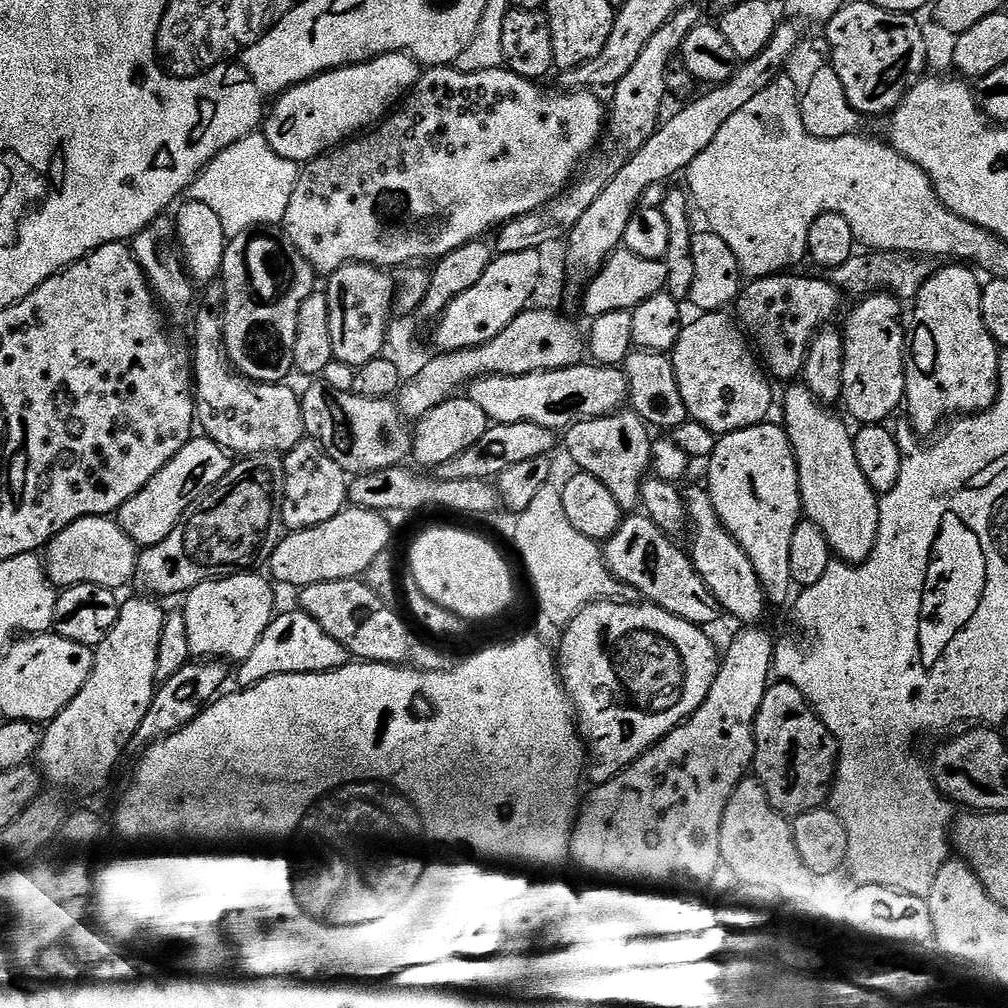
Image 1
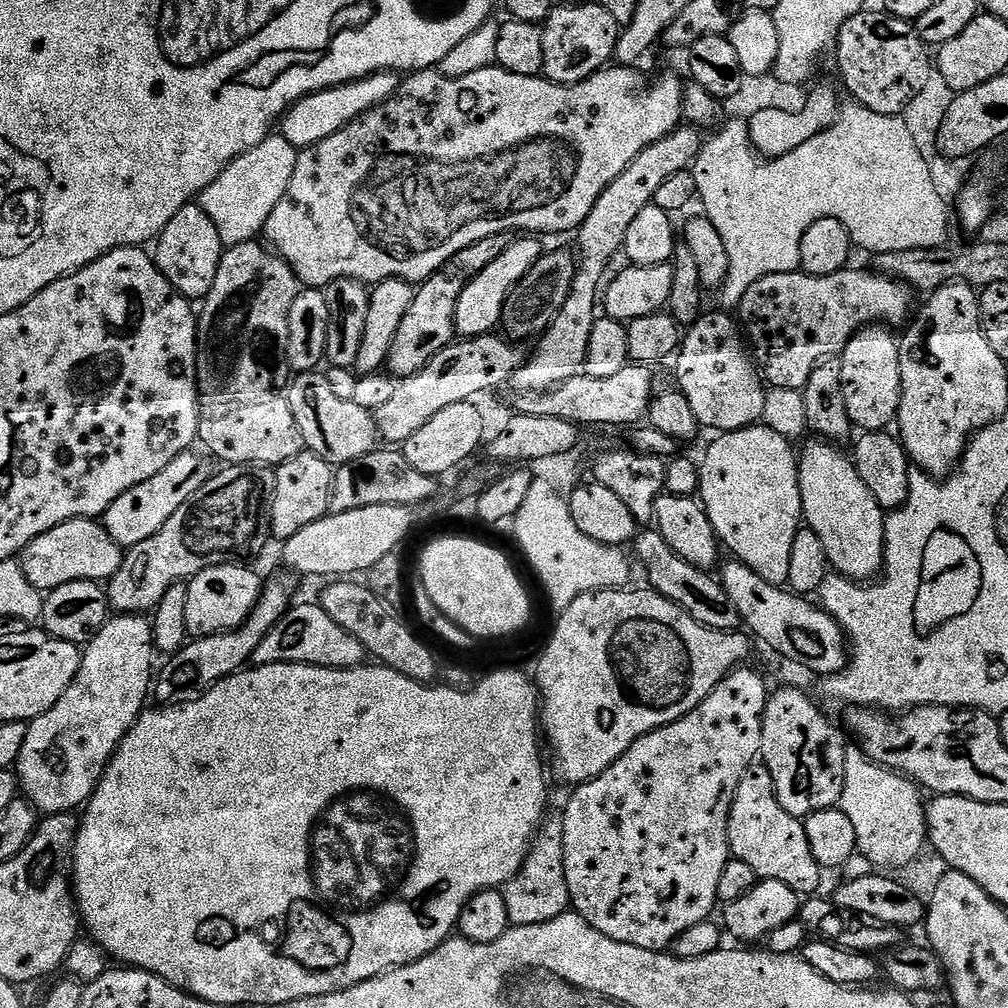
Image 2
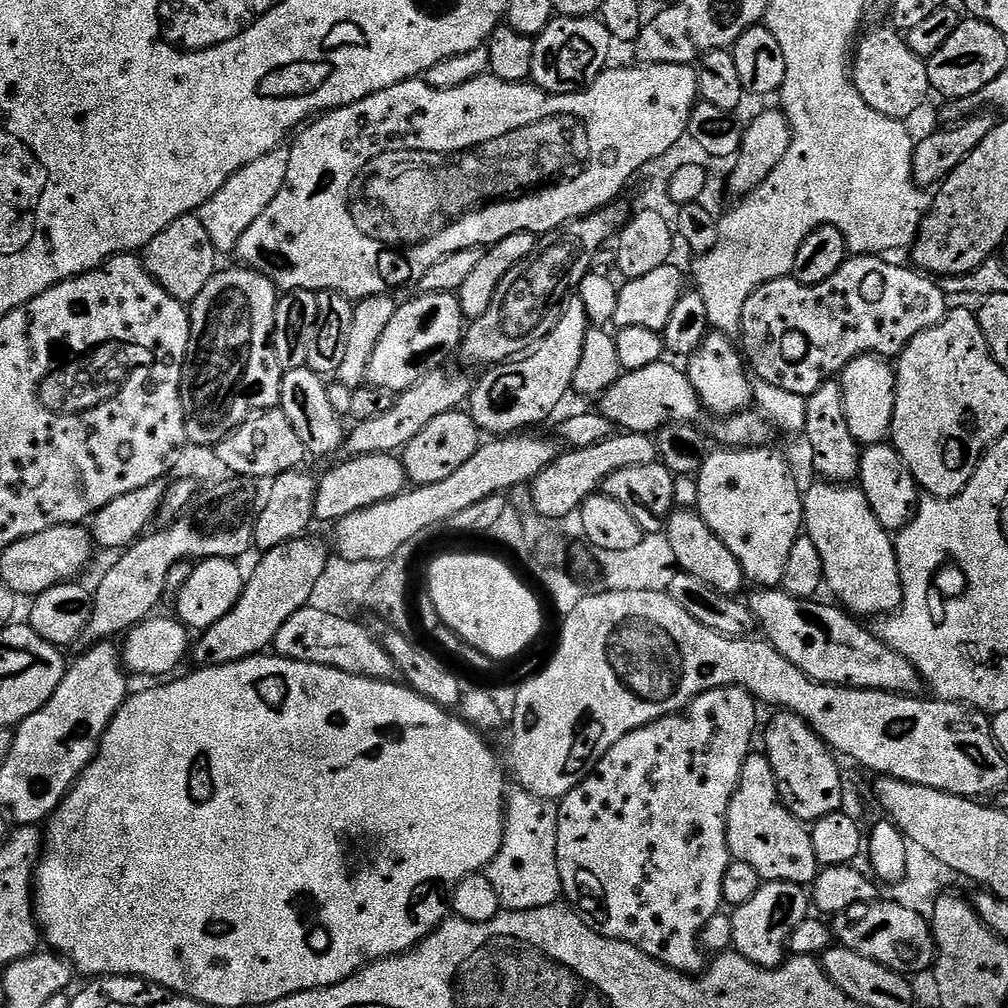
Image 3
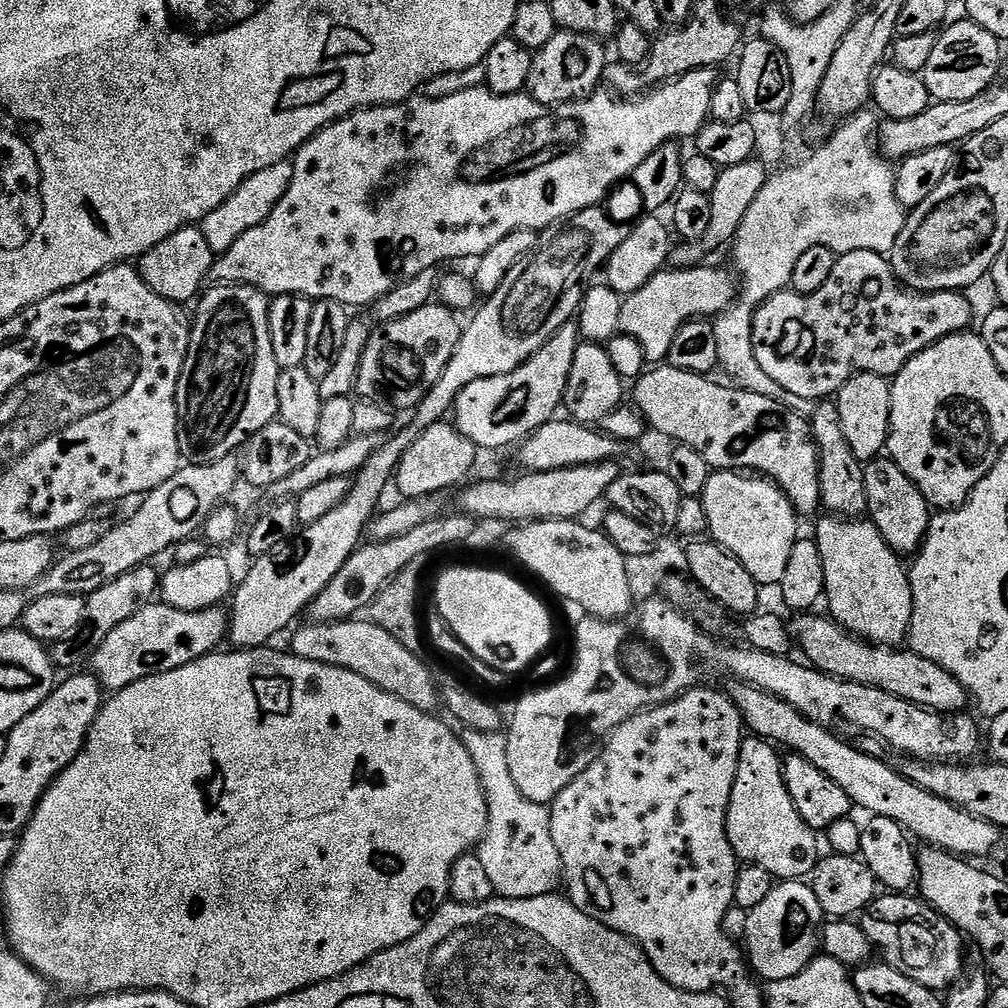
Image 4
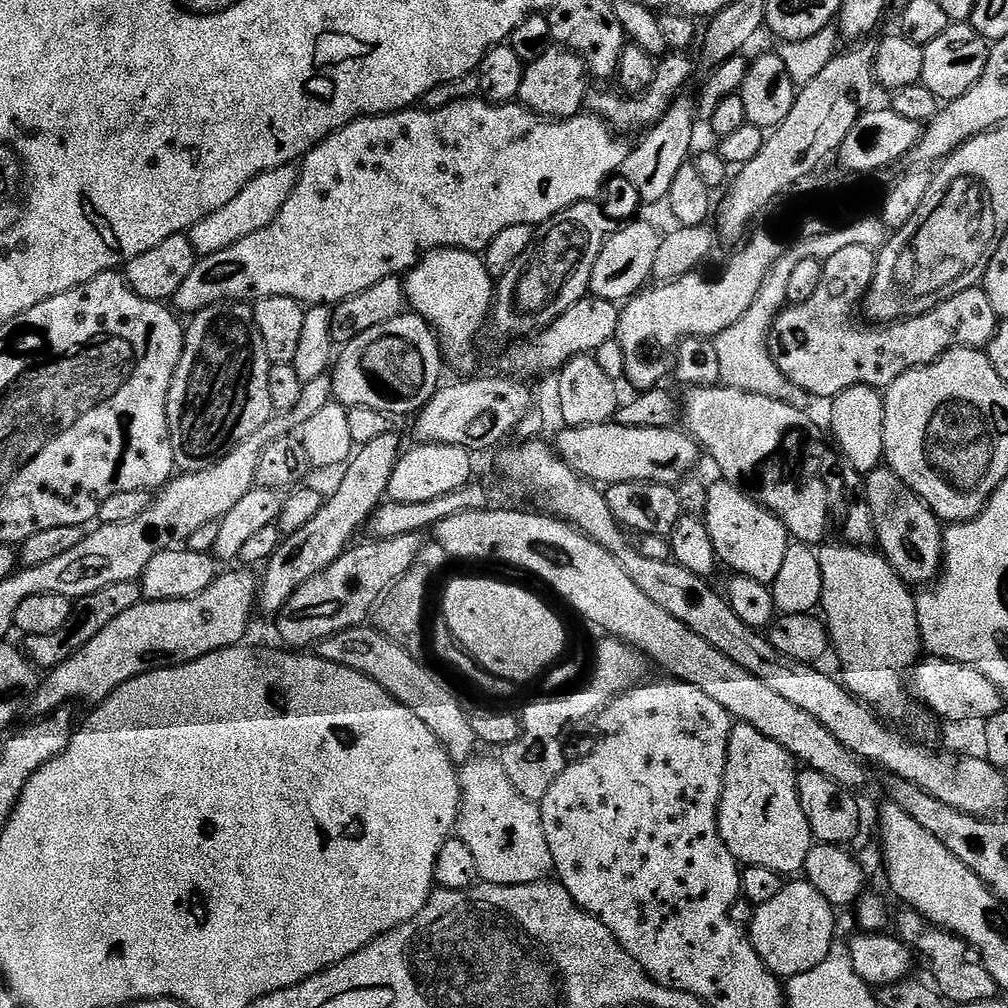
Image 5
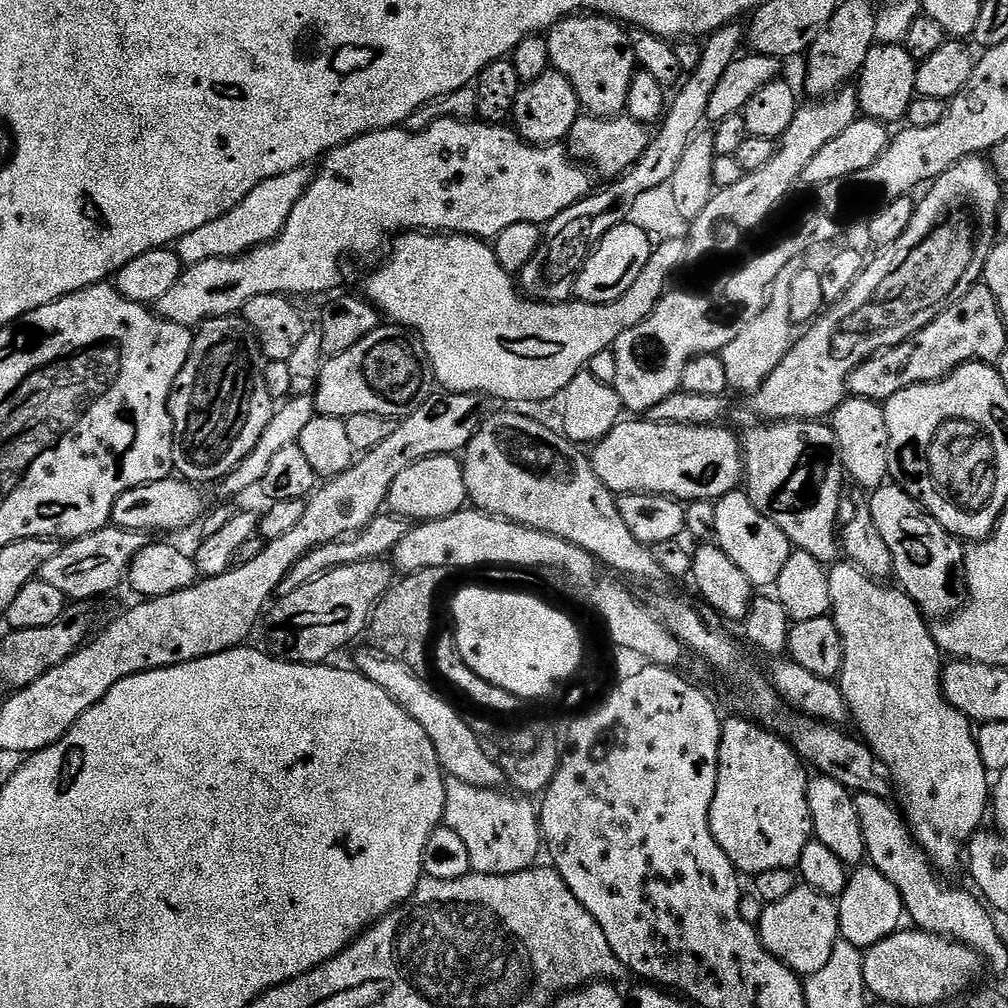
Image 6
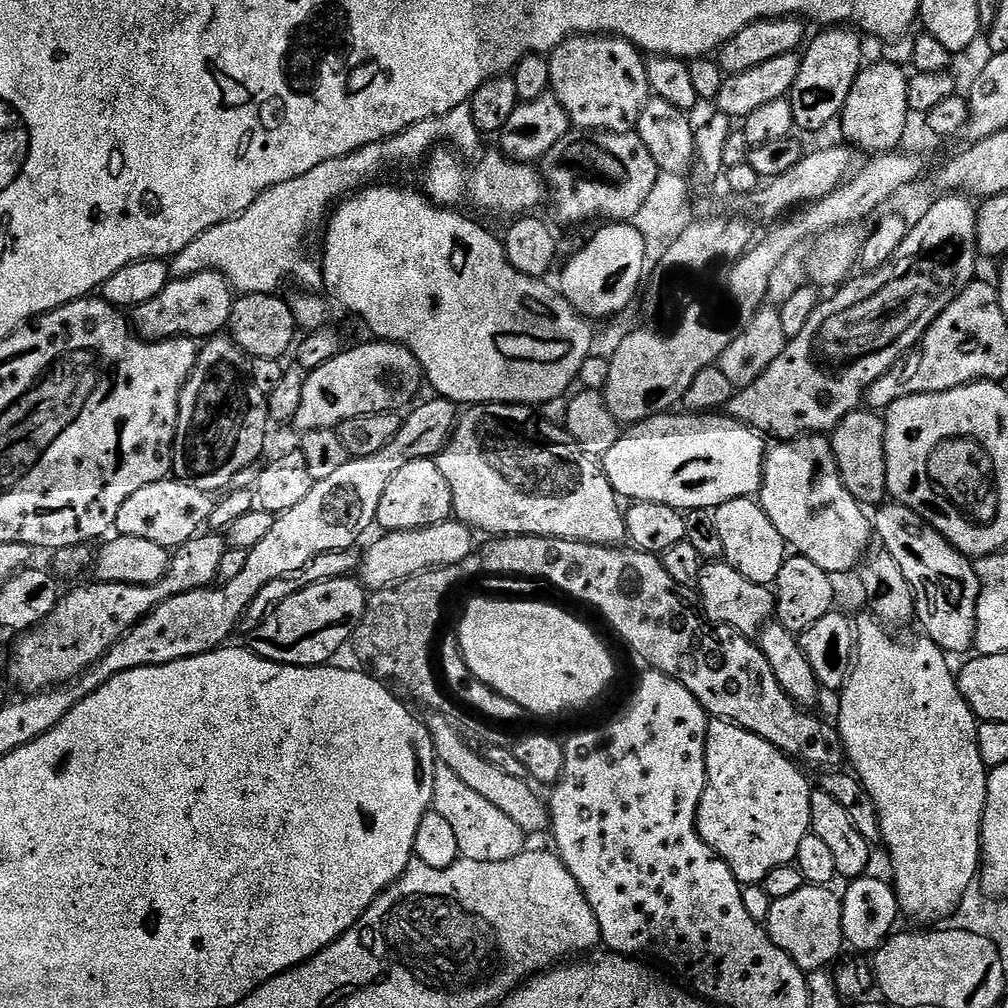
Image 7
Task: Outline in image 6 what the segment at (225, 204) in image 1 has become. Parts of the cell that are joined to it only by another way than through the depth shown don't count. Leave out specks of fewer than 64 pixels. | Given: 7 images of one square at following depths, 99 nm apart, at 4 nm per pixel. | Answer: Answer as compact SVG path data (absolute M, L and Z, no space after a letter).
M305 166L274 178L266 178L254 186L254 190L250 190L250 194L246 194L246 198L242 198L234 210L214 218L214 222L206 222L206 226L198 226L198 230L190 230L190 234L176 241L174 251L180 255L181 265L191 266L210 258L240 256L260 244L269 244L283 230L286 218L290 218L298 198L302 198L302 194L311 186L313 175L313 169Z

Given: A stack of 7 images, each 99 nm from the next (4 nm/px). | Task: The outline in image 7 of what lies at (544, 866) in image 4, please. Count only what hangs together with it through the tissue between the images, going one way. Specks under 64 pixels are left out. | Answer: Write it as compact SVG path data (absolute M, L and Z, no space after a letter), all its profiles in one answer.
M437 763L434 770L434 798L432 808L454 829L454 835L458 838L458 850L465 860L474 862L506 862L506 858L514 858L520 852L525 851L526 833L518 826L518 822L502 814L494 802L486 802L482 794L470 790L450 766Z

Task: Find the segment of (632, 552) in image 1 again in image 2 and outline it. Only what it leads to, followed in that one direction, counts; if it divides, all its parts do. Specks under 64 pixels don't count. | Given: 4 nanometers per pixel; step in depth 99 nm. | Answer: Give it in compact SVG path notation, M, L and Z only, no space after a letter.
M641 531L634 541L635 548L641 562L644 563L645 570L648 571L648 580L652 583L649 585L655 592L662 594L682 610L686 610L686 614L690 614L690 618L694 618L702 626L723 632L730 632L741 627L740 615L736 613L736 607L730 602L730 594L726 594L719 579L705 569L695 568L687 564L685 560L681 560L675 552L670 550L670 546L666 546L659 531Z

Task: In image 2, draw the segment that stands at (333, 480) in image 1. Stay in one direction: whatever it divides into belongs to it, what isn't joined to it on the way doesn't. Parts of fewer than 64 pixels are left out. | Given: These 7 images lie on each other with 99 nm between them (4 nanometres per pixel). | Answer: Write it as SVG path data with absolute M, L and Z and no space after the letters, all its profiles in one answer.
M305 450L298 454L298 458L290 458L290 462L280 465L275 473L276 485L268 509L268 526L275 539L285 541L294 538L298 530L310 526L310 522L318 522L329 515L335 485L334 468L318 454Z

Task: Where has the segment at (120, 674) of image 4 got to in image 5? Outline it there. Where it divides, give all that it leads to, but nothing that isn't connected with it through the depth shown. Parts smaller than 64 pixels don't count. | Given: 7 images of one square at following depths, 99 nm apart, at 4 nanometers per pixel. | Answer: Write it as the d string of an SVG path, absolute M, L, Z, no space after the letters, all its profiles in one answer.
M240 570L244 572L228 572L225 574L217 575L215 582L210 586L206 586L206 590L202 590L202 594L197 596L191 596L189 600L144 600L138 606L134 606L130 610L126 610L126 614L118 614L118 618L114 618L114 622L110 622L110 626L106 626L106 630L100 631L94 638L90 638L90 642L86 642L86 646L82 646L82 650L78 650L78 654L74 654L66 662L62 662L62 666L51 669L47 673L48 676L39 681L36 695L32 697L30 701L30 708L32 707L37 717L43 718L53 712L63 708L65 706L71 705L73 702L71 700L85 700L88 706L95 706L101 704L107 696L114 694L114 690L118 690L118 686L122 686L126 682L130 682L134 678L138 678L142 674L147 672L153 672L159 668L175 668L178 664L188 664L192 660L197 660L202 658L206 654L211 652L217 652L223 648L234 648L241 643L240 640L248 632L248 623L252 620L252 606L254 610L254 605L258 600L258 576L257 573L254 574L252 570Z

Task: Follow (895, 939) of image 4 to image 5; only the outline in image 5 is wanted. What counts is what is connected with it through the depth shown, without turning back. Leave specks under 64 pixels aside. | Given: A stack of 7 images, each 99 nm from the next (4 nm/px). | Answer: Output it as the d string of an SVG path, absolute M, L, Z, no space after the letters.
M904 910L904 913L896 920L895 935L903 940L913 953L924 955L928 968L932 971L935 987L949 1005L962 1006L966 1002L986 1002L995 1000L998 996L998 989L994 978L990 978L990 970L982 962L969 944L953 932L945 932L943 928L929 924L923 916L917 912Z

